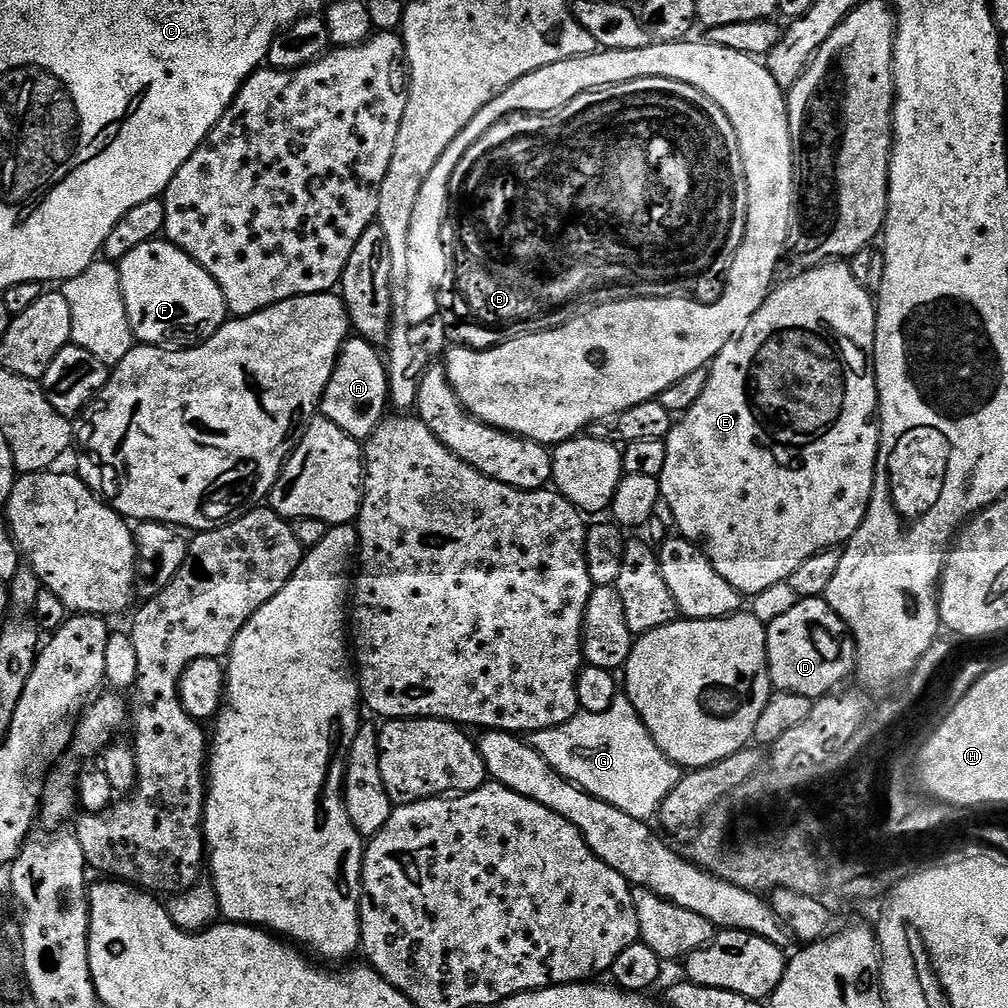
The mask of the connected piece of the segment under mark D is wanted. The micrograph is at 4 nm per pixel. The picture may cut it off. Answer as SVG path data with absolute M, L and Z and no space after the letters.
M815 596L809 600L797 599L793 608L785 610L781 616L767 621L768 630L768 676L776 692L802 694L813 702L821 696L835 693L836 688L847 676L856 670L856 644L852 634L842 622L842 618L828 605L827 599Z

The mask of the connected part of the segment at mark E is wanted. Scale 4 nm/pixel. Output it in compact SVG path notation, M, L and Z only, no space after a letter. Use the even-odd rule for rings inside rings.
M825 262L816 268L809 268L799 274L791 277L793 280L788 280L784 285L773 287L768 294L768 301L765 302L758 310L758 314L754 314L754 318L750 318L750 322L746 326L746 330L740 333L731 344L717 354L715 360L712 361L708 368L708 381L706 382L706 390L702 390L702 398L698 398L698 402L694 402L694 406L690 406L690 410L683 413L673 423L670 434L667 440L664 441L666 446L666 466L662 466L662 474L659 476L660 482L660 499L663 507L669 508L672 511L672 520L676 523L676 528L683 539L688 540L691 544L703 552L704 557L711 562L714 570L718 570L718 574L722 574L722 578L726 578L726 582L730 582L730 586L734 586L734 590L738 590L745 597L756 596L759 592L768 592L775 584L783 585L790 578L790 574L794 574L794 570L798 570L798 566L802 566L802 562L806 562L806 558L814 558L814 554L825 552L828 548L840 548L847 544L848 539L855 534L858 526L862 526L862 522L868 513L868 503L872 497L872 487L874 486L874 478L876 477L876 459L878 458L878 446L880 445L880 425L878 423L878 390L876 389L876 366L874 357L876 355L876 306L874 296L864 289L865 285L858 278L854 278L851 267L844 262Z

